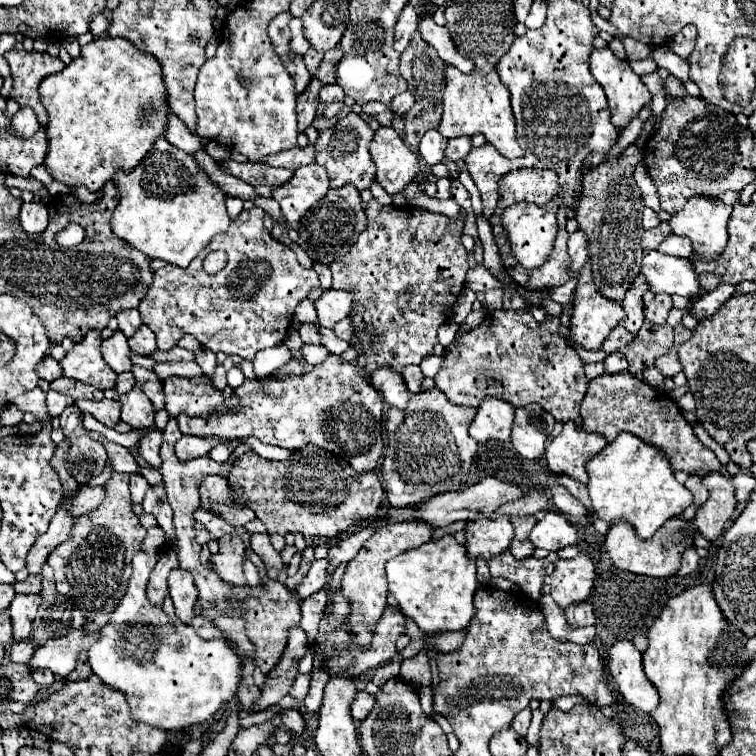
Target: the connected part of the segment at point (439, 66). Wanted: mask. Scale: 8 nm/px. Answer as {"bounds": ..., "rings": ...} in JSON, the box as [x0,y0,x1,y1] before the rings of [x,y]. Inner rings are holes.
{"bounds":[399,31,445,147],"rings":[[[415,31],[407,49],[401,53],[401,63],[399,71],[409,83],[409,91],[415,95],[415,105],[411,111],[405,113],[405,141],[411,147],[417,147],[425,131],[437,129],[443,113],[443,85],[445,85],[445,63],[439,59],[435,49],[423,41],[421,33]]]}

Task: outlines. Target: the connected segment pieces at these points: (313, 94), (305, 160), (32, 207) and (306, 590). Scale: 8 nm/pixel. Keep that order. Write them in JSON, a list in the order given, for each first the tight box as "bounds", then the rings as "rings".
[{"bounds":[297,79,321,133],"rings":[[[313,79],[311,85],[307,87],[307,91],[303,95],[299,95],[299,99],[297,99],[297,129],[299,129],[299,133],[303,133],[315,119],[315,109],[319,105],[319,89],[321,89],[321,83],[317,79]]]},{"bounds":[263,145,315,171],"rings":[[[309,145],[305,149],[293,147],[293,149],[287,149],[283,153],[275,153],[275,155],[269,155],[269,157],[263,159],[265,165],[285,167],[285,169],[291,169],[291,171],[295,171],[301,165],[309,165],[313,161],[315,161],[315,149],[313,149],[313,145]]]},{"bounds":[19,201,47,233],"rings":[[[41,201],[23,203],[19,213],[19,223],[25,233],[43,233],[47,229],[47,207]]]},{"bounds":[295,559,327,601],"rings":[[[315,559],[311,563],[309,573],[301,579],[301,583],[295,585],[295,593],[301,601],[325,587],[325,571],[327,571],[327,561],[325,559]]]}]

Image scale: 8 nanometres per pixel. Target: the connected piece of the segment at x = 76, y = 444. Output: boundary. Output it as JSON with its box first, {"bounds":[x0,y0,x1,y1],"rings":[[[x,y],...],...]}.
{"bounds":[61,407,107,483],"rings":[[[67,407],[61,413],[61,429],[69,441],[67,451],[67,471],[77,483],[85,483],[95,475],[101,475],[107,465],[107,451],[97,441],[87,437],[81,425],[81,413],[75,407]]]}

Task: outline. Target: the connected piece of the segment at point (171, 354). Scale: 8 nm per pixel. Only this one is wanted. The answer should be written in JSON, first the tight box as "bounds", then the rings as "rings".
{"bounds":[150,347,195,361],"rings":[[[175,347],[175,349],[169,349],[169,351],[155,351],[155,353],[150,354],[150,357],[155,361],[193,361],[195,359],[195,356],[191,351],[181,349],[181,347]]]}

